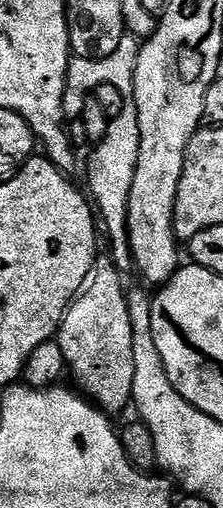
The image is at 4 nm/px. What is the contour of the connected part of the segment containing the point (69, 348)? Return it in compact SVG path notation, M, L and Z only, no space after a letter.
M103 254L95 261L91 269L90 277L83 289L74 300L67 313L63 315L63 321L59 323L57 339L61 346L61 354L65 354L67 372L79 385L78 391L92 404L98 406L108 414L119 412L123 407L132 403L131 391L133 390L133 374L135 373L133 362L133 326L131 318L133 309L127 305L127 296L123 293L124 277L119 275L110 255Z

